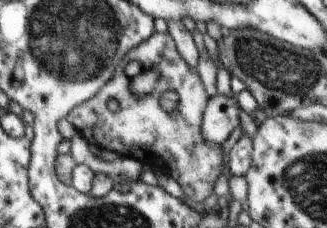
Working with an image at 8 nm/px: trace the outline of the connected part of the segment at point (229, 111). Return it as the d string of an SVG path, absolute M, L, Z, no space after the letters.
M216 94L210 97L206 110L204 110L204 118L202 118L202 138L206 142L212 142L214 144L221 144L227 140L231 132L240 127L240 118L238 114L242 112L238 98L235 94Z

